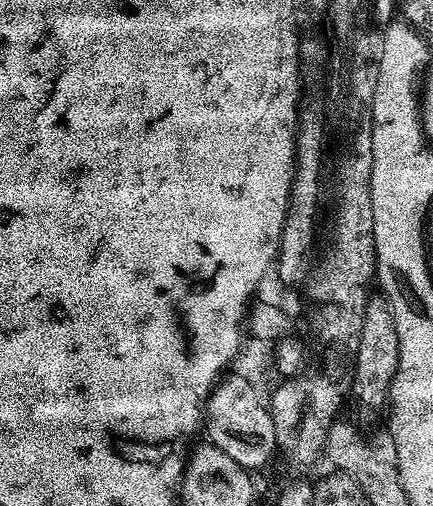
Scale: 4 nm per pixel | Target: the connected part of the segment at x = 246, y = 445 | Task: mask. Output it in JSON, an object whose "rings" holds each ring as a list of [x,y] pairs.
{"rings":[[[241,375],[222,378],[210,392],[209,398],[206,399],[205,427],[208,427],[208,440],[223,449],[232,460],[239,461],[248,471],[256,471],[255,469],[267,464],[277,449],[275,425],[270,408],[264,398],[262,401],[256,389]]]}

